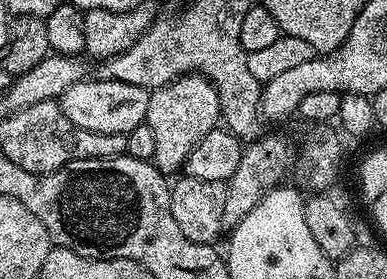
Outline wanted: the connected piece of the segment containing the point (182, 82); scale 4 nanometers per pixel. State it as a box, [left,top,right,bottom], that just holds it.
[148,73,221,175]

